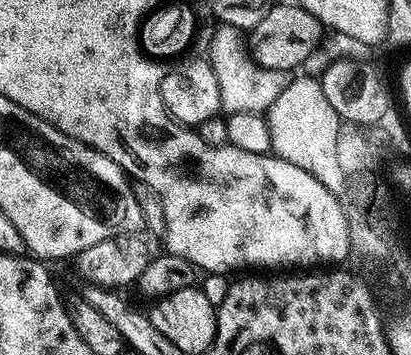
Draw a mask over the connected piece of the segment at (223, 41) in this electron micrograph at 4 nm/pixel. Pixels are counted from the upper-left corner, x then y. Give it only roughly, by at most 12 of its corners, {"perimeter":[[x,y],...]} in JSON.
{"perimeter":[[221,24],[210,42],[225,114],[267,114],[289,85],[260,65],[245,34]]}

